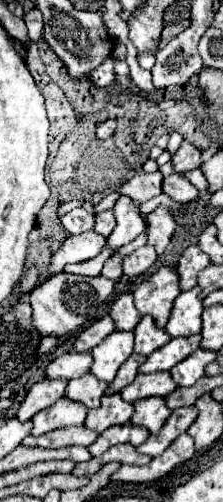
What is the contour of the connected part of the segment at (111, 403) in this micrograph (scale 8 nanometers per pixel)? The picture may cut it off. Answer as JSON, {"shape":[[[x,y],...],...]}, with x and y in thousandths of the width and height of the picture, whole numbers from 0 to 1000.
{"shape":[[[534,783],[507,787],[471,787],[453,795],[453,807],[435,815],[408,815],[390,823],[390,839],[381,851],[462,863],[471,855],[507,851],[507,847],[552,847],[578,843],[587,827],[596,827],[596,803],[570,803],[543,795]]]}

